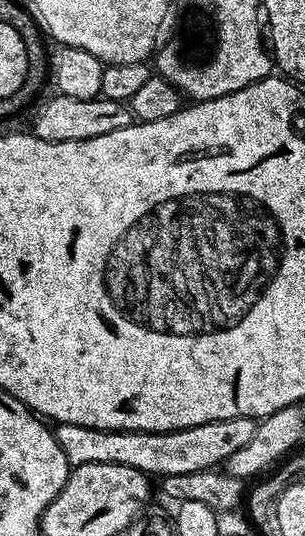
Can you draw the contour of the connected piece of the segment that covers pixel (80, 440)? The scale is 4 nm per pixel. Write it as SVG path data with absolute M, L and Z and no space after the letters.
M237 416L171 432L113 432L92 426L60 424L53 429L53 433L56 442L60 442L60 450L64 450L68 462L74 468L84 466L88 462L112 462L116 466L132 466L132 470L140 470L151 478L161 478L172 474L196 474L200 470L214 470L225 465L226 460L236 454L236 450L240 450L251 440L255 423L253 416Z

